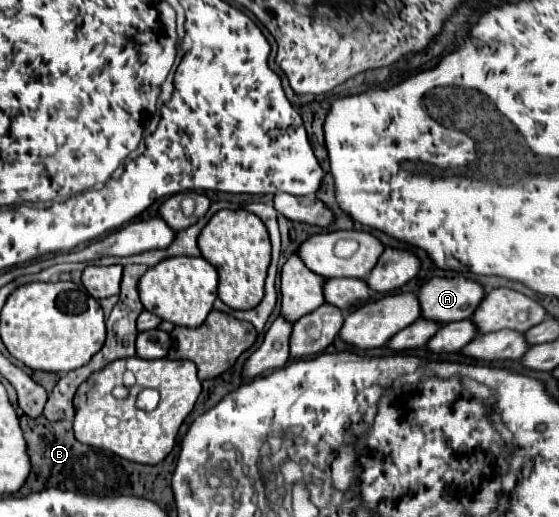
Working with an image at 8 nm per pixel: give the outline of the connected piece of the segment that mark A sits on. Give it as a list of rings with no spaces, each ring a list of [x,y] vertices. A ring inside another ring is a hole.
[[[434,277],[418,291],[420,319],[446,325],[470,319],[484,297],[482,285],[466,277]]]

